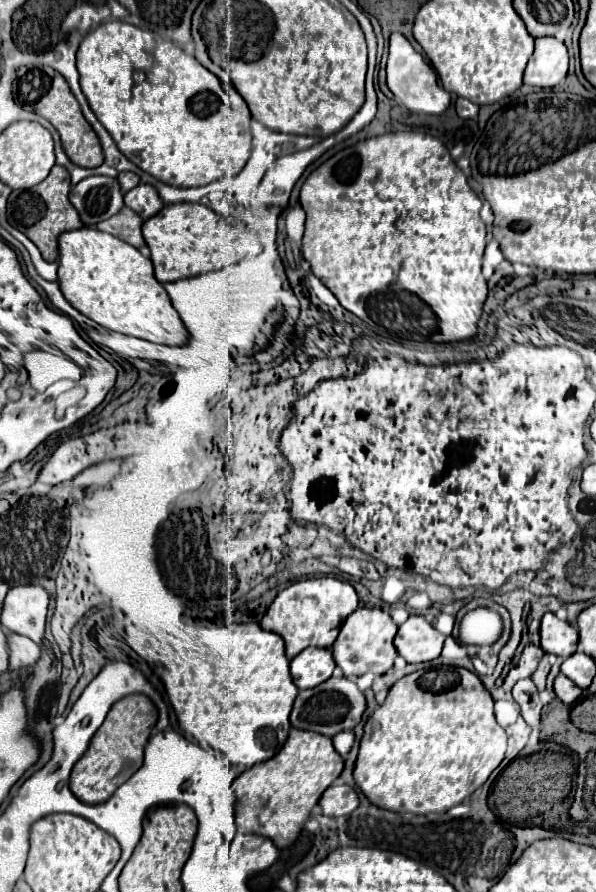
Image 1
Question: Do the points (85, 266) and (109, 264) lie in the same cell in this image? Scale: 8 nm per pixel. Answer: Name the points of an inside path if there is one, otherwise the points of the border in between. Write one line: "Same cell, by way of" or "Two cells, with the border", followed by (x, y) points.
Same cell, by way of (91, 264)

